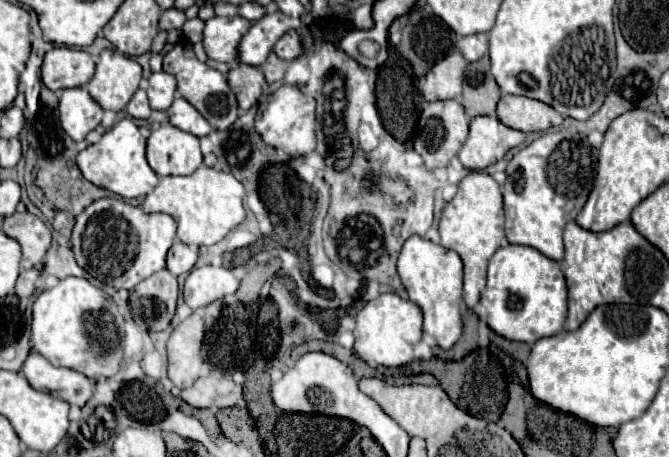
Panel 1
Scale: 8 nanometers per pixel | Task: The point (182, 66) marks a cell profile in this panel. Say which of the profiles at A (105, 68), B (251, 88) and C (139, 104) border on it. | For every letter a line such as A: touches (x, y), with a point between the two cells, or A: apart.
A: apart
B: touches (234, 95)
C: apart

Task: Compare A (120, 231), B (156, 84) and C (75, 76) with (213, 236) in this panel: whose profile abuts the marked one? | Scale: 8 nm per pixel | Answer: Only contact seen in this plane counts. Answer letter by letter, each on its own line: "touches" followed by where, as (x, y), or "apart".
A: touches (164, 213)
B: apart
C: apart

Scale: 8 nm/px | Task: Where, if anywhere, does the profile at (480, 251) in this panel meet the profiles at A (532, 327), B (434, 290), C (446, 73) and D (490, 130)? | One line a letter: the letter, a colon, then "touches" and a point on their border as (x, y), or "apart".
A: touches (489, 259)
B: touches (460, 259)
C: apart
D: touches (477, 171)

